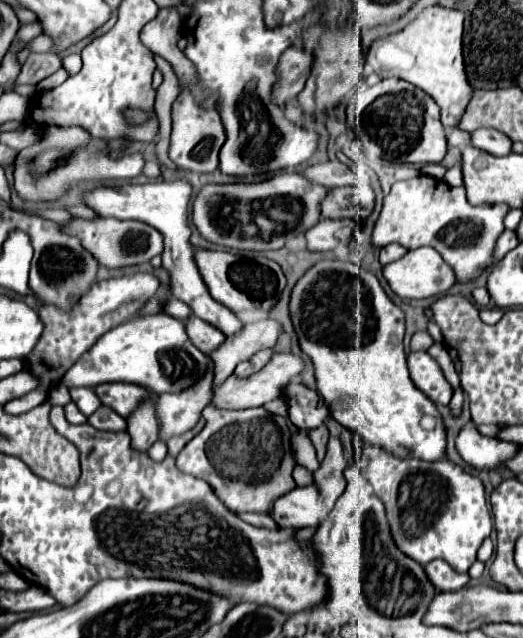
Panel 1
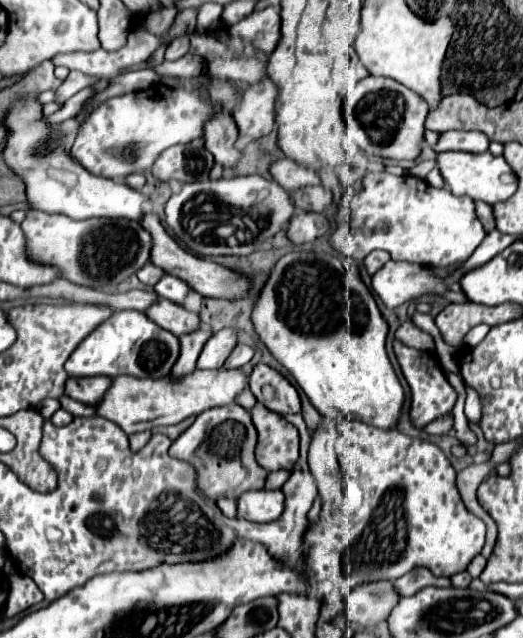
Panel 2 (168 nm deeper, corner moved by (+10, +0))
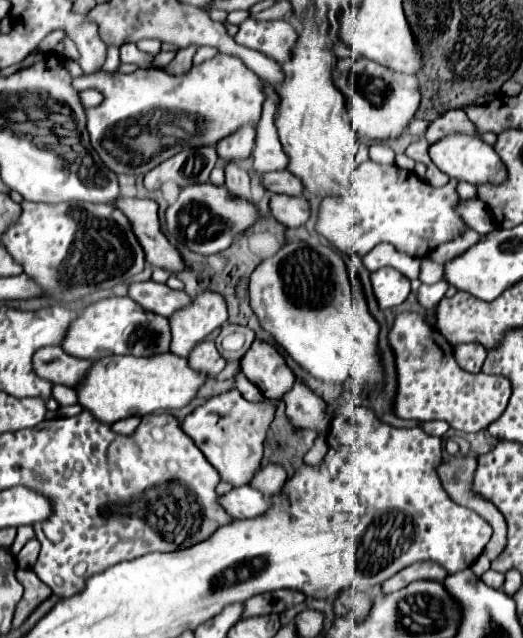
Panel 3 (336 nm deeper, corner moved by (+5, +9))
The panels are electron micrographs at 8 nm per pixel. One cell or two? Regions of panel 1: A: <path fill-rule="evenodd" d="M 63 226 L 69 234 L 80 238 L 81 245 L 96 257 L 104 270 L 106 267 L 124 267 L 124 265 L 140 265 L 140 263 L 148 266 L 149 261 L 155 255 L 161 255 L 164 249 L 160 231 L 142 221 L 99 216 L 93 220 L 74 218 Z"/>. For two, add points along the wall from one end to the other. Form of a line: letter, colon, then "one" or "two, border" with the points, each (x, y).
A: one

